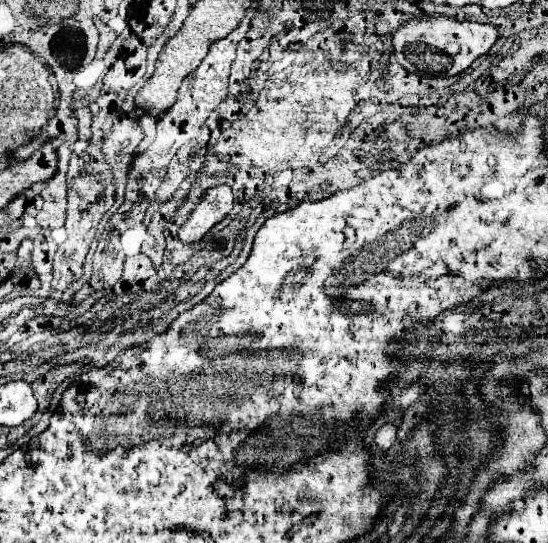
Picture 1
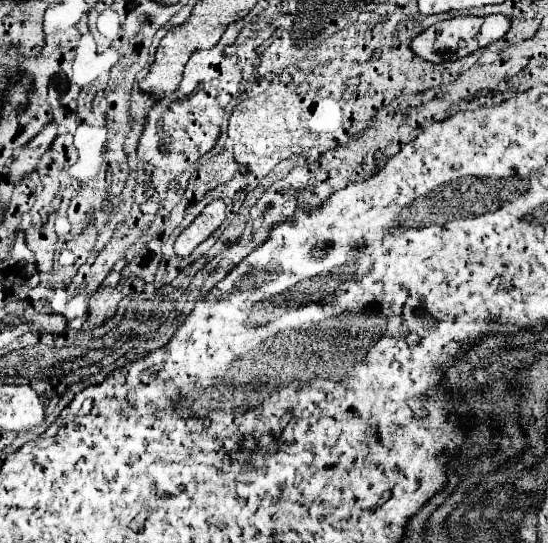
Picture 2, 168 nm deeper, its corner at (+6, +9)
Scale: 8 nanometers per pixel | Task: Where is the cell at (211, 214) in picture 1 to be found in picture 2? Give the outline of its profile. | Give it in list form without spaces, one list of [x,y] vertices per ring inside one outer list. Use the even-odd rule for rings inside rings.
[[[222,199],[210,201],[204,207],[204,211],[178,235],[174,243],[176,255],[188,257],[196,249],[196,245],[200,245],[212,231],[216,231],[222,225],[224,211],[226,211],[226,203]]]

